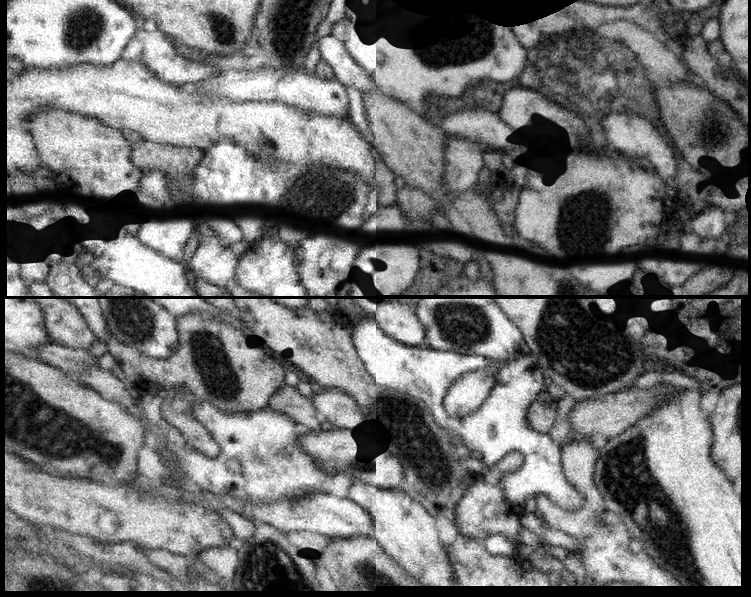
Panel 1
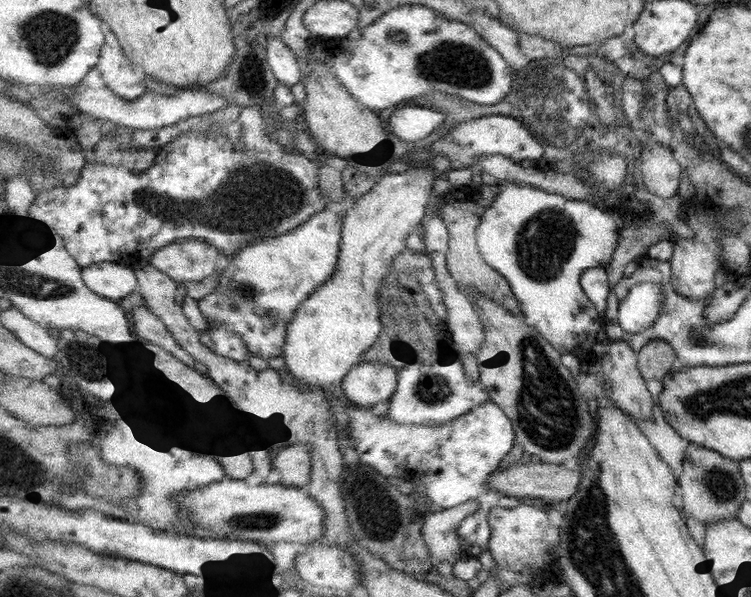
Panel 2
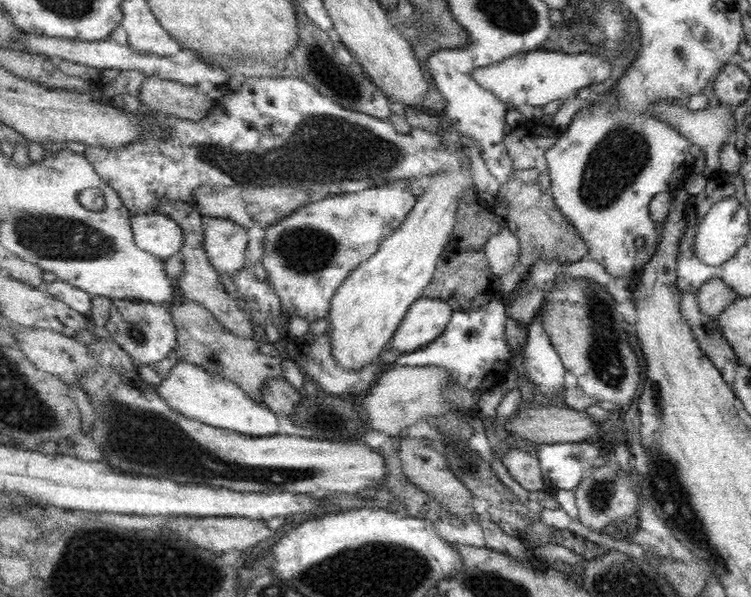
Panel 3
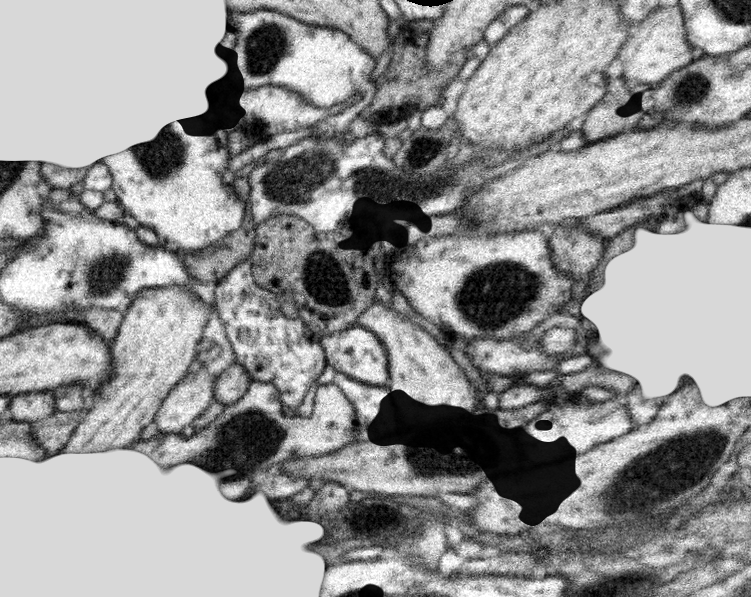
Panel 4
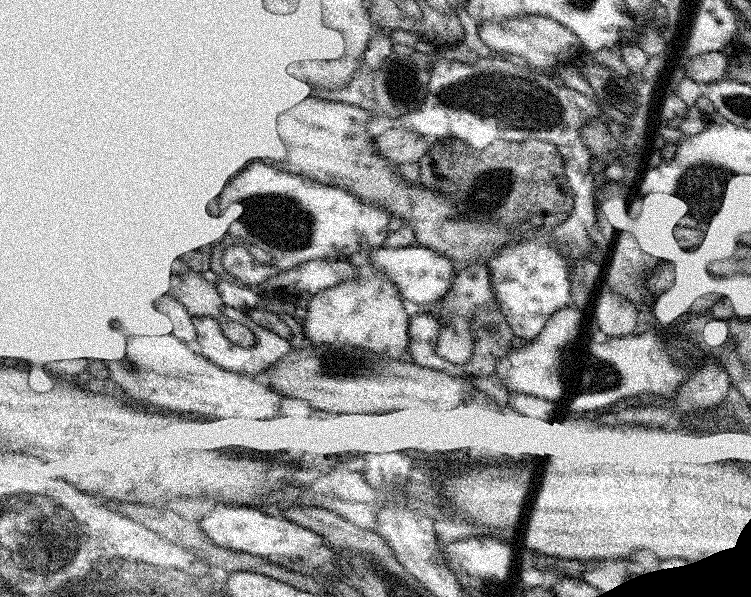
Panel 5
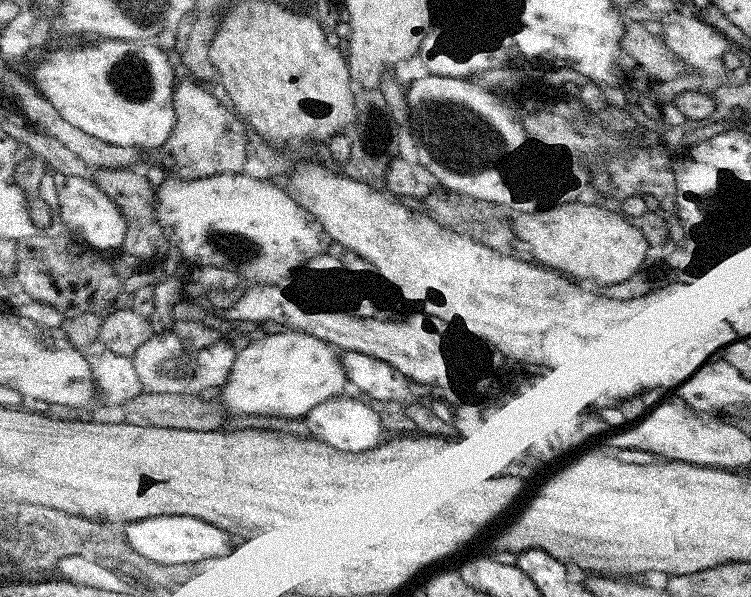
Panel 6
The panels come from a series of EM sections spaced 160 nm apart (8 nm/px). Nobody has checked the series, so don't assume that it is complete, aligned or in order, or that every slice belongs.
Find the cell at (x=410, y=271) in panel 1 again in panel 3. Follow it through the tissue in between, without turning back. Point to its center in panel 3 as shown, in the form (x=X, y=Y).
(x=368, y=309)

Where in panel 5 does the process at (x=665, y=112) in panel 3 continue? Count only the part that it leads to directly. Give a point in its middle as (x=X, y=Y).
(x=741, y=105)

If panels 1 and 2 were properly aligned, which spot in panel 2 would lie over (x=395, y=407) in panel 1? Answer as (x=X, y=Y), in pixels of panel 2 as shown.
(x=354, y=464)

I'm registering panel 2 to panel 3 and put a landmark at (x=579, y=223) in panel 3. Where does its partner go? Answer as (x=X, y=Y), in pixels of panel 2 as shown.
(x=518, y=287)

